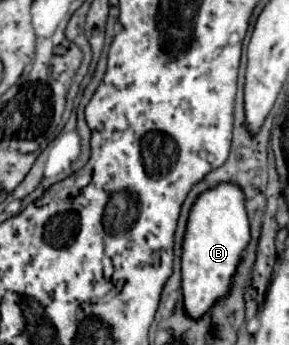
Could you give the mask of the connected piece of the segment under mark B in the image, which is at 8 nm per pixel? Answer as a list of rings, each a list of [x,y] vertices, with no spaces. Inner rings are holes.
[[[220,183],[202,193],[194,203],[182,249],[182,291],[184,309],[190,319],[200,319],[212,303],[220,303],[232,287],[232,275],[250,243],[250,227],[244,207],[244,195],[234,183]]]

